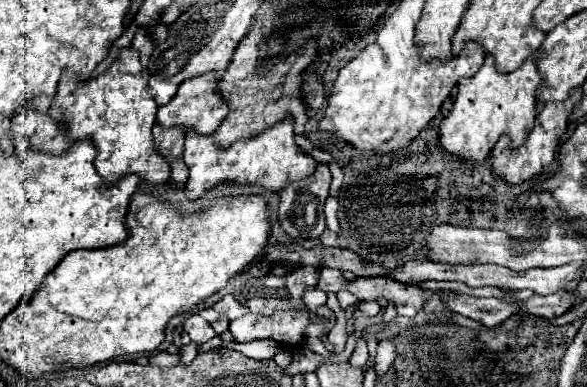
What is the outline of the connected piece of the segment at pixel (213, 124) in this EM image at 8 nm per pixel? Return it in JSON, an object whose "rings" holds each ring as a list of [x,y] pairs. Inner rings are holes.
{"rings":[[[206,73],[206,75],[198,75],[192,79],[186,79],[174,99],[162,107],[158,107],[158,123],[162,127],[172,127],[172,125],[184,125],[186,129],[196,129],[200,133],[214,133],[216,127],[224,121],[224,117],[228,115],[228,105],[224,103],[224,97],[218,91],[218,83],[220,77],[218,73]]]}

